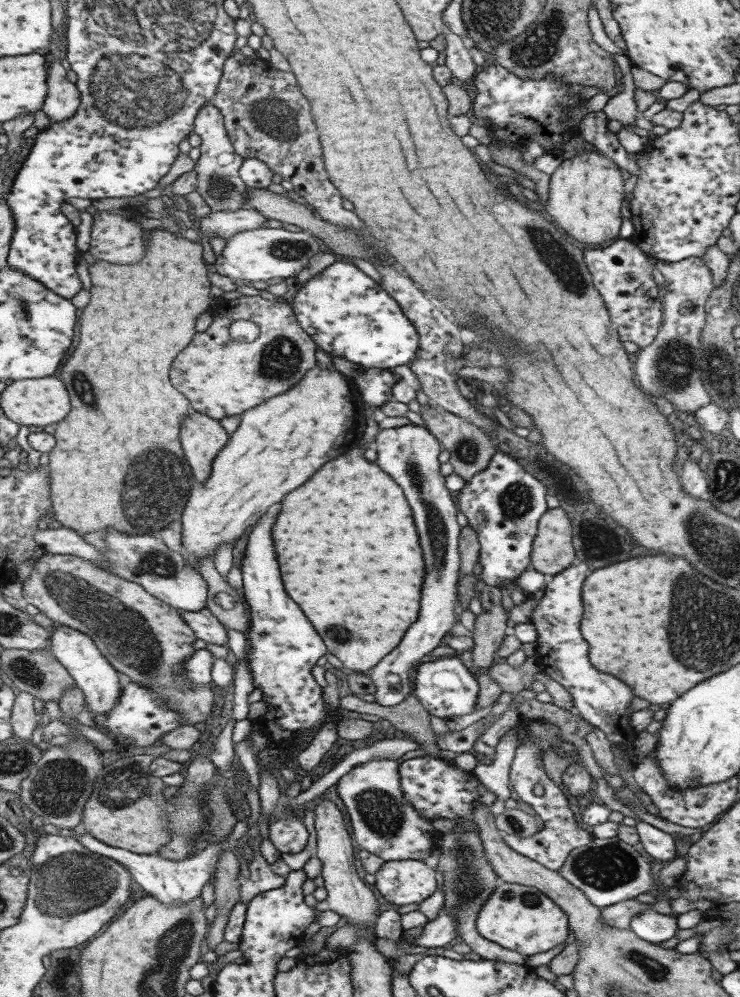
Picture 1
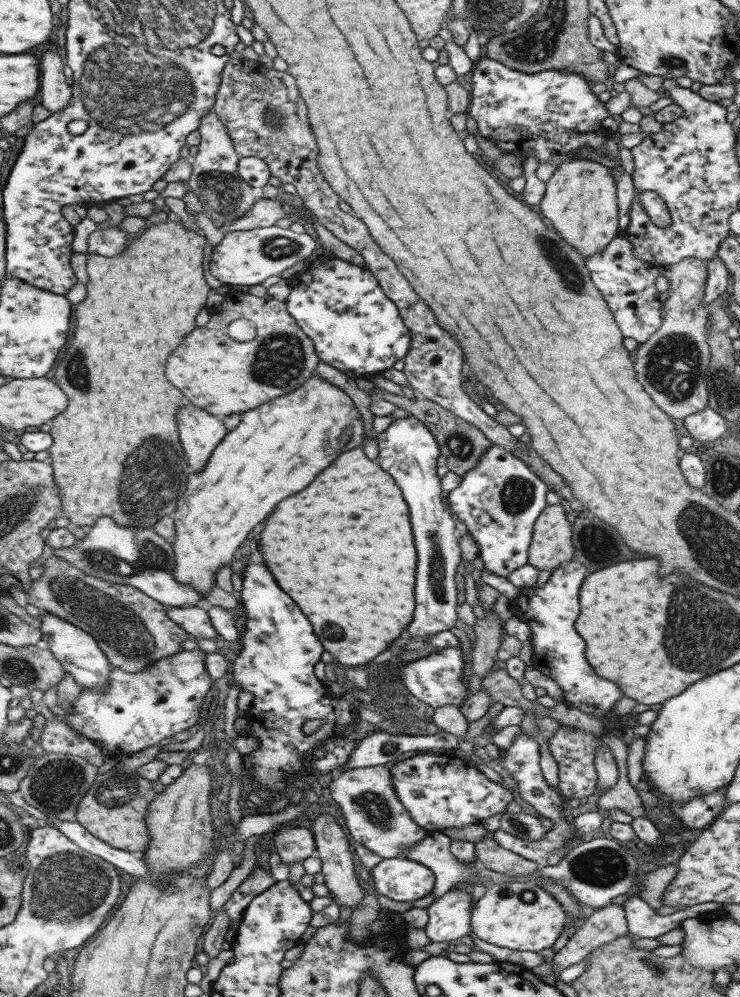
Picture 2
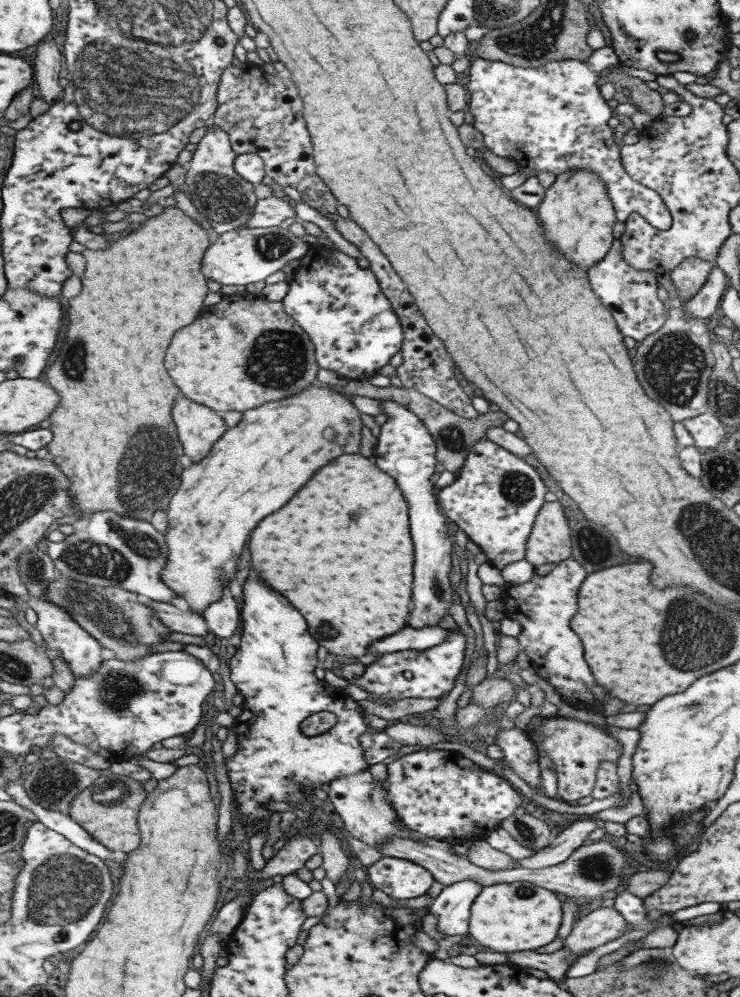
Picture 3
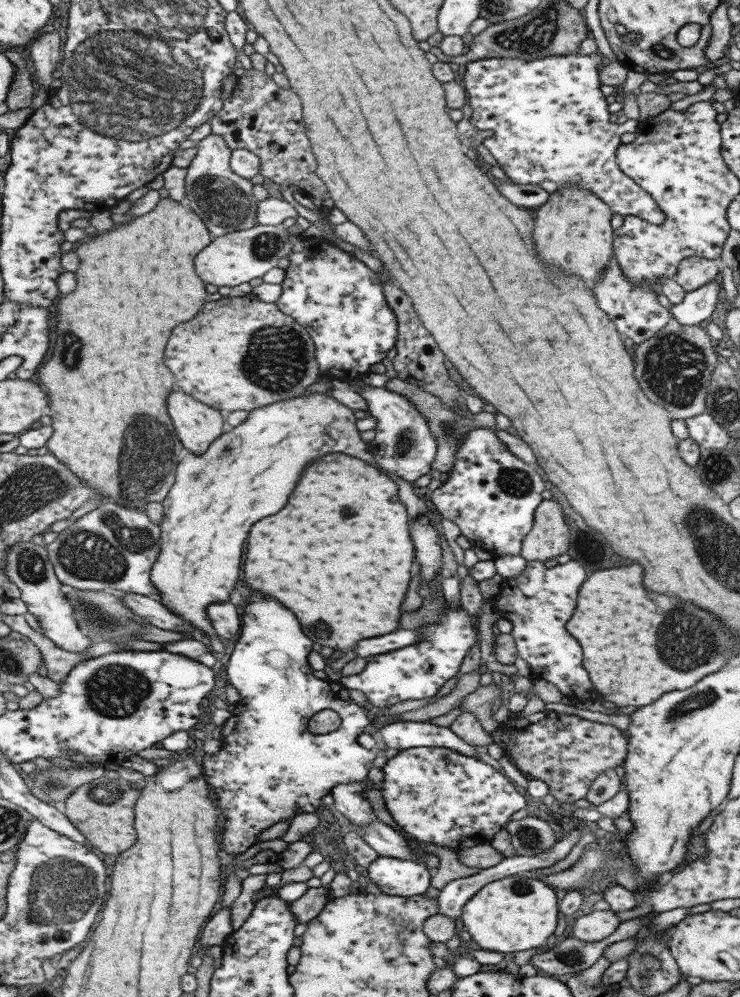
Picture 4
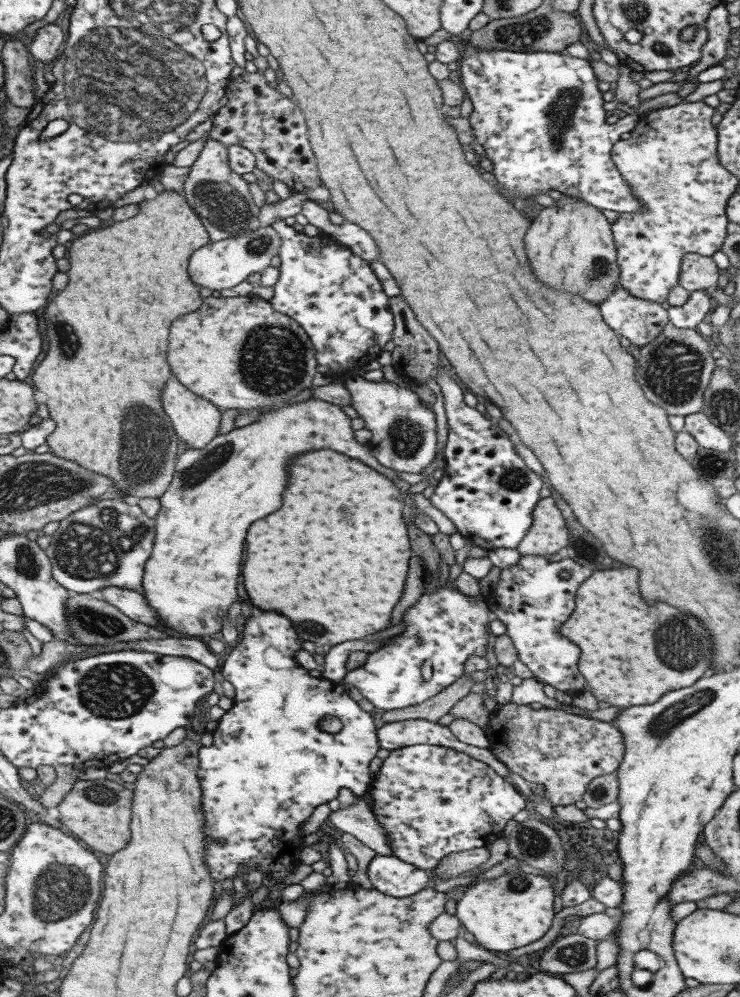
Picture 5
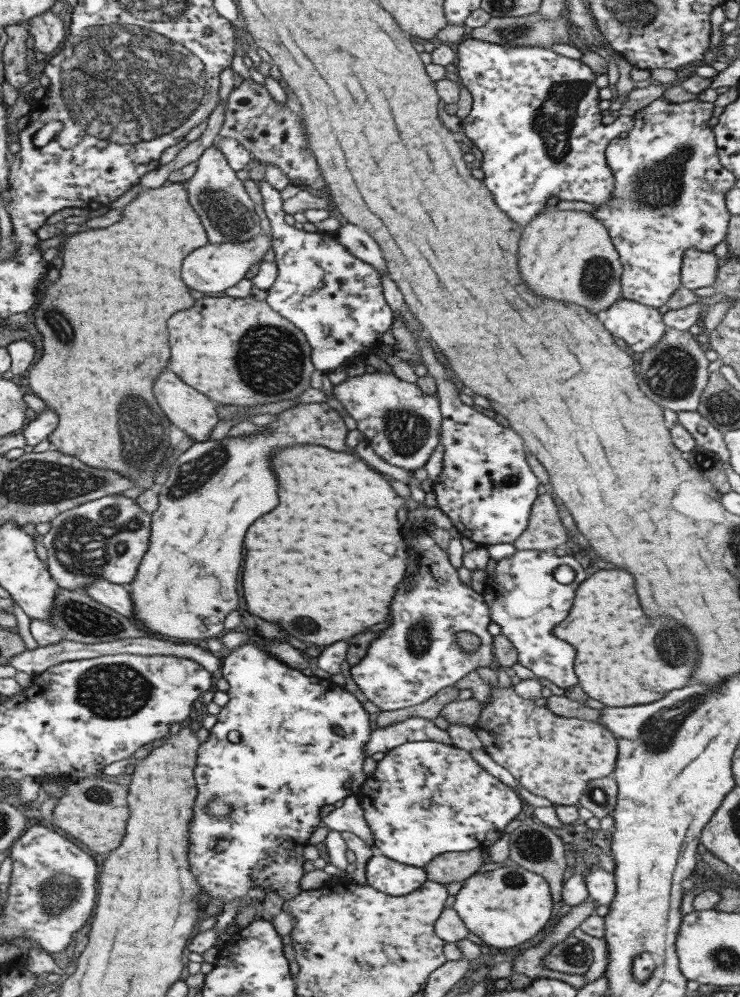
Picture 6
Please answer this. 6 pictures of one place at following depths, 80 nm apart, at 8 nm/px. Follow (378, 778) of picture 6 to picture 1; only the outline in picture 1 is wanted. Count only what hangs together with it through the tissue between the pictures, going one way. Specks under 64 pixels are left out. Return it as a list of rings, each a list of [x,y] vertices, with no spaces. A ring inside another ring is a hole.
[[[427,755],[403,760],[399,764],[398,775],[402,795],[425,820],[429,821],[434,818],[451,819],[471,815],[476,800],[485,806],[491,806],[497,798],[497,795],[484,787],[472,772],[465,772],[457,766],[449,766],[443,760]]]

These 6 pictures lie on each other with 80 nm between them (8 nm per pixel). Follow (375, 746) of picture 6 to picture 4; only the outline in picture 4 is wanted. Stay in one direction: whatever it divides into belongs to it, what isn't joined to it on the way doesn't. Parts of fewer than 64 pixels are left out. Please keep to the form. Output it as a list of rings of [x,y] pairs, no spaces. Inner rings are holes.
[[[388,721],[380,730],[386,748],[439,747],[465,757],[475,757],[473,745],[463,742],[449,727],[439,727],[429,721]]]

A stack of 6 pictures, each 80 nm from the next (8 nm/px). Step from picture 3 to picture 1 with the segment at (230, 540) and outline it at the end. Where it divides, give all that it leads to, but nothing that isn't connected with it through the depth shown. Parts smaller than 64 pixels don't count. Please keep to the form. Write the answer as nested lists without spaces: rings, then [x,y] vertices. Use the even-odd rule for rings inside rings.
[[[317,365],[310,368],[293,388],[265,400],[257,408],[243,412],[240,424],[211,463],[206,482],[196,482],[186,498],[180,520],[183,523],[184,564],[197,569],[198,563],[202,562],[200,558],[208,556],[212,559],[220,544],[241,538],[246,528],[253,526],[259,516],[263,516],[267,506],[279,502],[287,492],[309,480],[311,474],[319,470],[327,460],[345,452],[337,448],[351,448],[351,444],[356,446],[362,436],[362,412],[363,400],[354,385],[335,369],[321,369]]]

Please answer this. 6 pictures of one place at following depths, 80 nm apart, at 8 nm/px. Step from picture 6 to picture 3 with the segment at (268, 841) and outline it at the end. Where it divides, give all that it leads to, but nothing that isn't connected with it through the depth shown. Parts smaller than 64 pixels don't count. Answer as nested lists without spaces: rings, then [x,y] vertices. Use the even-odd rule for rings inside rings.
[[[249,576],[247,582],[243,584],[242,596],[241,601],[238,601],[241,616],[241,642],[239,642],[239,648],[236,650],[234,656],[231,656],[231,660],[228,664],[228,672],[231,683],[233,683],[237,692],[243,696],[243,702],[240,704],[240,714],[234,718],[235,721],[230,726],[231,732],[235,735],[237,751],[231,758],[224,758],[223,762],[225,763],[225,770],[227,771],[227,780],[232,790],[232,802],[235,804],[235,811],[244,828],[247,828],[248,825],[258,824],[258,822],[267,822],[269,820],[272,810],[263,807],[265,802],[271,802],[271,800],[273,800],[273,802],[285,802],[295,806],[297,802],[303,804],[302,800],[306,800],[306,797],[311,793],[311,789],[319,788],[322,784],[328,784],[336,778],[361,773],[363,769],[368,769],[369,766],[365,763],[362,747],[359,745],[359,741],[357,741],[359,735],[363,734],[368,727],[363,721],[363,710],[345,694],[343,689],[333,689],[327,685],[324,680],[317,680],[313,675],[315,667],[319,666],[315,652],[315,650],[317,650],[317,642],[309,636],[307,624],[305,624],[305,620],[301,618],[301,614],[299,614],[293,606],[289,606],[289,602],[287,602],[283,596],[279,596],[277,592],[273,592],[271,588],[267,588],[267,586],[265,586],[259,578],[255,578],[255,576]],[[319,710],[333,712],[337,722],[331,727],[331,730],[327,730],[327,733],[321,733],[317,736],[305,736],[301,730],[299,730],[299,724],[301,724],[307,716],[311,716],[311,714],[315,714],[315,712],[319,712]]]

